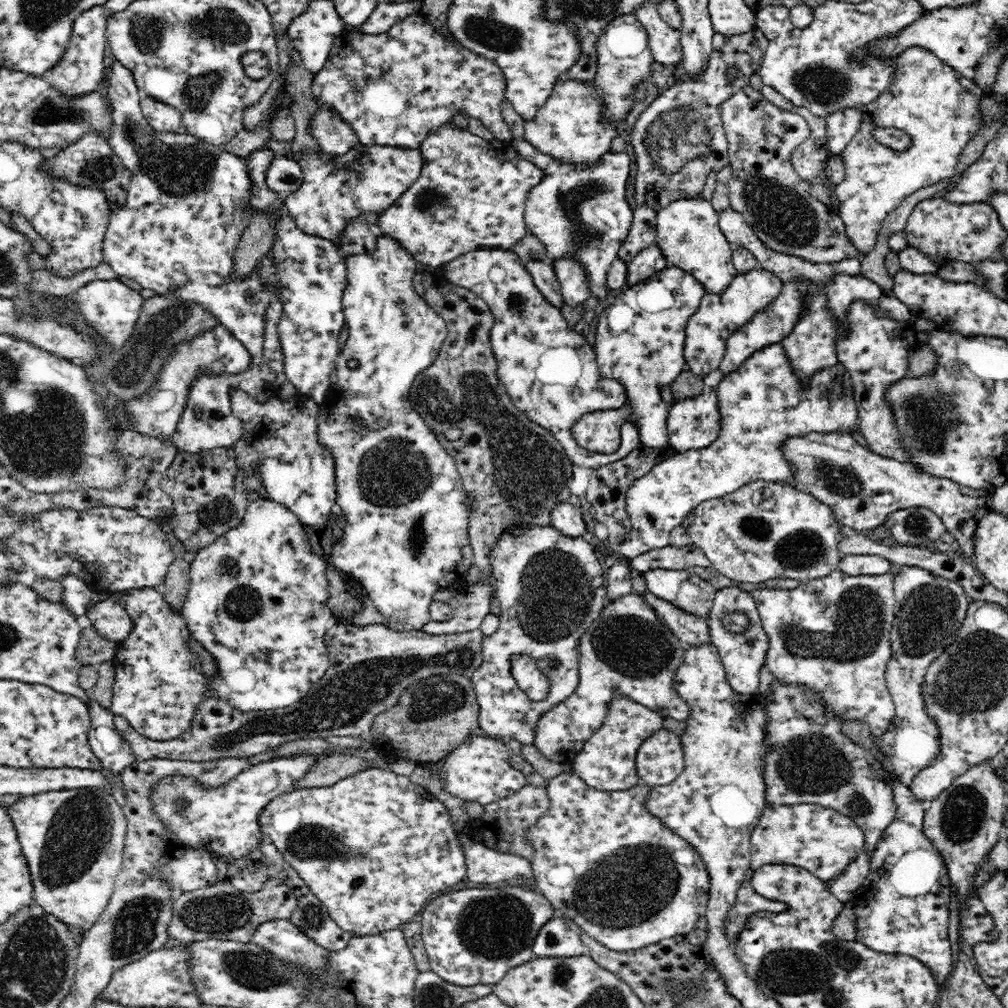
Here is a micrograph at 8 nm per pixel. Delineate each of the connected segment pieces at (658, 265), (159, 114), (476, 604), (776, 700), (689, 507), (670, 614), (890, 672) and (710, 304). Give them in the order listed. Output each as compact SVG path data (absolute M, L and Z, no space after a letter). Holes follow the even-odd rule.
M653 243L648 248L641 250L627 264L627 284L631 287L642 282L652 274L670 266L667 262L664 250L660 244Z
M141 93L140 99L144 119L154 131L176 133L180 128L182 118L182 114L176 108L158 99L149 98L146 93Z
M418 272L413 278L416 294L420 295L430 308L436 311L446 323L447 334L441 343L436 360L417 374L416 381L409 390L409 400L412 408L420 414L428 428L436 433L440 444L456 461L457 471L461 476L464 494L472 499L472 514L468 517L469 541L473 552L473 563L485 572L487 576L479 584L463 586L456 600L450 604L453 618L448 622L430 621L422 632L428 634L460 634L480 628L484 618L490 614L490 601L496 592L496 581L491 573L491 548L497 538L509 526L546 526L552 525L552 510L568 502L573 479L573 462L564 452L564 447L552 436L552 433L536 422L530 420L522 411L509 400L504 385L496 374L496 361L491 349L491 330L494 328L495 317L485 300L462 286L450 283L443 274L434 275L432 272ZM459 428L462 436L448 441L444 430Z
M775 678L774 682L772 683L770 694L763 695L763 698L768 702L768 704L766 704L766 708L764 709L769 712L769 718L771 718L771 722L768 726L768 741L772 741L772 745L774 745L774 752L772 752L772 754L766 758L766 774L764 774L767 785L767 805L770 803L812 803L813 805L825 806L826 808L836 810L837 813L850 817L863 830L865 844L864 850L861 852L861 854L858 855L858 857L854 859L848 867L844 868L844 871L838 874L836 878L830 878L829 880L824 881L824 886L826 889L828 889L828 891L830 891L838 900L842 901L843 903L850 901L853 898L853 894L856 892L856 889L863 884L866 878L868 878L869 867L871 866L870 859L872 859L871 854L872 850L876 848L876 842L880 840L881 835L884 834L884 830L886 830L886 827L895 818L897 806L893 799L890 774L887 770L884 770L881 762L878 761L868 749L856 744L852 739L846 737L846 735L842 733L843 722L838 721L838 719L834 719L834 717L830 717L830 715L826 715L826 713L824 713L826 707L821 704L819 696L815 696L815 694L813 694L809 688L805 688L805 686L788 686L786 684L781 684L781 682Z
M781 344L770 345L770 346L767 346L767 348L759 350L758 352L754 353L750 358L747 358L747 360L743 362L743 365L739 366L734 372L726 374L725 378L718 384L717 390L716 390L717 403L719 406L719 411L720 411L720 434L717 435L716 440L714 440L714 442L712 442L712 444L710 444L710 446L701 447L698 450L688 449L688 452L676 453L676 454L673 454L672 456L662 459L658 464L655 464L650 469L650 472L647 472L646 474L644 474L644 476L641 476L640 478L636 478L636 480L634 480L634 482L632 482L632 484L630 484L630 486L628 486L627 494L626 494L626 498L625 498L625 509L627 510L627 513L629 514L629 519L631 520L632 528L630 529L628 538L626 538L626 540L624 540L620 544L618 544L618 546L615 548L614 555L621 556L624 558L624 560L625 559L629 560L631 558L634 558L634 557L640 556L641 554L644 554L644 552L646 552L646 551L653 551L653 550L668 546L671 530L674 527L680 526L682 524L682 522L684 522L684 518L686 518L686 516L688 516L688 514L690 514L690 511L692 511L695 506L698 506L698 504L700 504L701 502L704 502L710 498L720 498L721 495L730 494L732 491L738 490L741 486L747 485L750 482L756 482L757 479L764 479L766 482L778 482L778 483L781 482L784 485L790 485L790 482L788 482L788 478L792 477L791 470L789 470L788 461L786 461L784 458L784 453L782 453L780 450L781 442L784 439L789 438L790 435L806 435L806 434L810 434L812 431L842 430L842 431L847 431L848 433L854 432L854 430L860 431L860 423L858 421L858 411L857 411L856 401L854 400L854 397L853 397L853 381L852 381L852 378L850 377L850 373L848 373L848 369L844 368L844 365L842 365L842 363L838 362L838 364L831 366L830 369L824 369L822 372L816 373L815 375L816 376L812 381L806 381L806 382L811 382L810 388L807 388L807 386L800 386L801 382L798 382L798 379L796 377L794 377L792 368L789 368L789 362L785 358L785 352L784 352L783 346Z
M646 591L642 598L655 609L659 620L666 624L682 643L688 643L690 646L711 643L706 619L684 613L680 608L670 605L670 602L654 597L650 591Z
M902 565L895 576L894 587L895 618L889 636L892 658L887 666L886 681L896 716L888 732L883 734L880 746L890 759L896 777L910 787L914 776L924 770L941 749L938 726L924 706L921 693L924 676L932 661L954 643L971 600L959 583L920 566Z
M753 268L737 274L720 294L706 293L700 301L699 309L687 322L687 338L683 352L686 355L687 369L700 378L716 370L725 355L730 334L744 326L762 307L768 306L780 294L781 287L782 282L773 271Z

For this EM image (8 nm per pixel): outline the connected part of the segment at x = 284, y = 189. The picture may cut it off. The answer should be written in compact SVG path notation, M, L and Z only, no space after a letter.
M280 157L268 166L267 182L272 190L286 195L298 190L304 176L296 160L290 157Z

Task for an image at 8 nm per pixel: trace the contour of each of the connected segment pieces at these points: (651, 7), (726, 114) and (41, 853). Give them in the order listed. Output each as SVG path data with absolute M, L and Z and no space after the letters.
M655 2L642 3L634 9L634 13L647 30L653 59L663 65L678 64L683 57L680 29L668 26L661 19Z
M748 84L724 102L721 120L727 135L729 166L733 171L729 181L730 207L742 213L746 224L752 227L753 234L768 249L790 257L800 257L817 265L866 256L849 238L846 223L839 217L839 213L814 199L808 191L810 183L803 180L789 163L790 154L812 136L806 120L797 111L776 107L776 104L764 99L760 90L755 90Z
M77 787L20 797L12 804L10 817L27 856L35 889L33 900L70 923L70 929L85 934L106 908L123 862L127 834L123 808L109 790Z

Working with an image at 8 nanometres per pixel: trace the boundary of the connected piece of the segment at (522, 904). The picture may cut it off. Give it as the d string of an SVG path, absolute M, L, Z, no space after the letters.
M522 886L500 890L456 890L439 894L420 912L421 937L431 970L456 986L493 985L512 967L536 956L533 944L538 931L557 910L542 893Z

